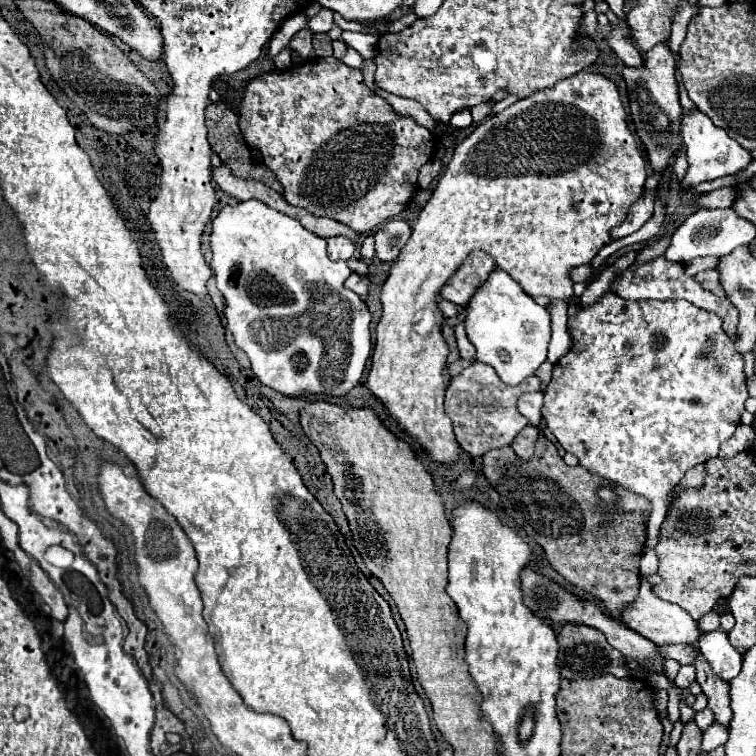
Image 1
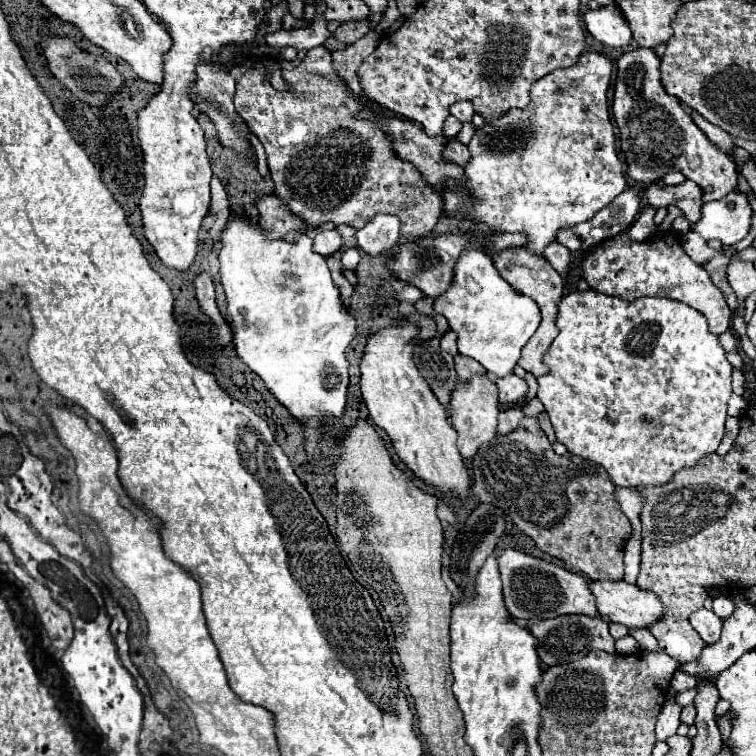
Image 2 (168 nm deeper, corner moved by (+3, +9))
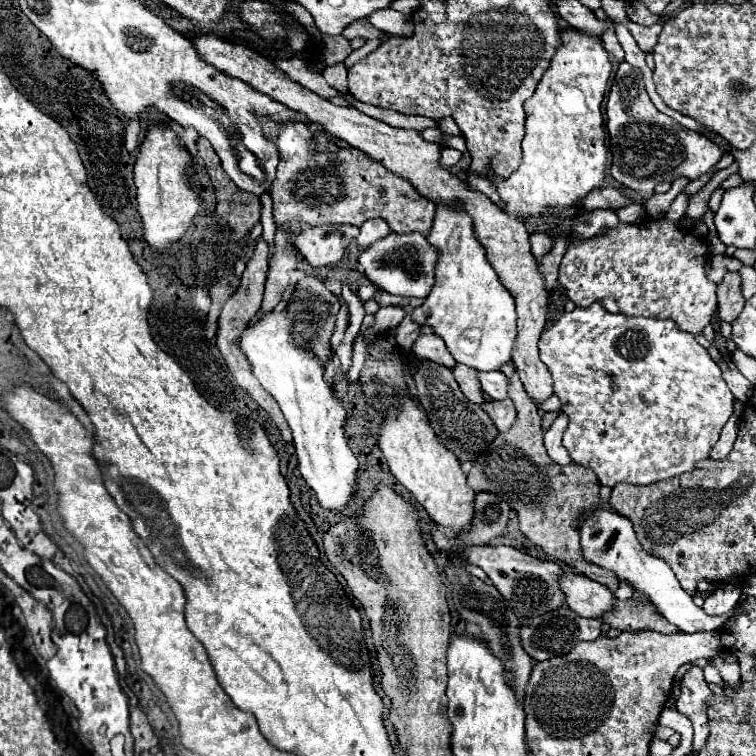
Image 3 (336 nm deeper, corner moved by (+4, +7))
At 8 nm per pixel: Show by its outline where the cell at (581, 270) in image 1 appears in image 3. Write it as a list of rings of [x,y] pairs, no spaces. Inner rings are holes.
[[[533,233],[529,237],[529,243],[531,243],[531,253],[535,259],[541,259],[545,251],[551,251],[551,237],[547,233]]]

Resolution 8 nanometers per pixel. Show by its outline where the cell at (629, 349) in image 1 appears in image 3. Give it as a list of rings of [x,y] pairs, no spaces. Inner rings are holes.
[[[599,303],[585,309],[563,313],[561,319],[539,339],[539,355],[547,365],[555,395],[563,401],[563,413],[569,415],[569,427],[563,445],[571,459],[595,471],[601,485],[617,483],[651,485],[685,471],[709,457],[719,433],[733,415],[733,393],[721,377],[719,365],[709,357],[693,335],[679,331],[669,319],[625,317],[609,313]]]

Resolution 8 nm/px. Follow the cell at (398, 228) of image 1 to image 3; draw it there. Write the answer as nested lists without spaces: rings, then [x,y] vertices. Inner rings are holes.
[[[371,219],[371,221],[367,221],[367,223],[361,225],[361,233],[357,237],[357,243],[365,249],[365,247],[369,247],[371,243],[375,243],[377,239],[383,239],[389,233],[391,233],[389,225],[383,219]]]

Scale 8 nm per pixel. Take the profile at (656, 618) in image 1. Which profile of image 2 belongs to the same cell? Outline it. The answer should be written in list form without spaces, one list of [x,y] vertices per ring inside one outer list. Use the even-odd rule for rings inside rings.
[[[592,581],[590,589],[596,597],[600,617],[608,623],[620,623],[628,629],[642,629],[662,619],[664,605],[658,595],[638,589],[626,581]]]

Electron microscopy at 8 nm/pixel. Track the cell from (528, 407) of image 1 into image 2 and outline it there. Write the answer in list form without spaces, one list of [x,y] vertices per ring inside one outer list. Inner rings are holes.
[[[514,373],[508,375],[508,377],[502,377],[498,379],[498,397],[500,397],[500,403],[502,405],[516,405],[516,403],[522,403],[526,399],[526,393],[528,393],[528,385],[524,379],[516,377]]]

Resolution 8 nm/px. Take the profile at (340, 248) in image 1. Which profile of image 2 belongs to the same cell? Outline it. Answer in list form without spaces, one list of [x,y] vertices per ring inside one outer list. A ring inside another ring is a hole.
[[[330,229],[330,231],[318,231],[314,235],[314,251],[320,253],[320,255],[334,255],[336,251],[340,251],[344,245],[340,233],[336,229]]]

